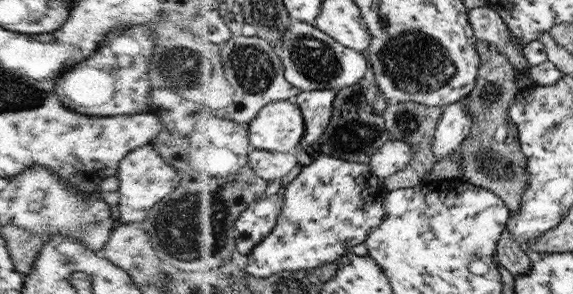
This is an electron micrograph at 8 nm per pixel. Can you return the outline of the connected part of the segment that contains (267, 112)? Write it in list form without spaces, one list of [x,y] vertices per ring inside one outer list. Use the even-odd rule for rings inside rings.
[[[291,100],[266,105],[249,126],[254,149],[273,153],[293,153],[308,131],[304,109]]]

